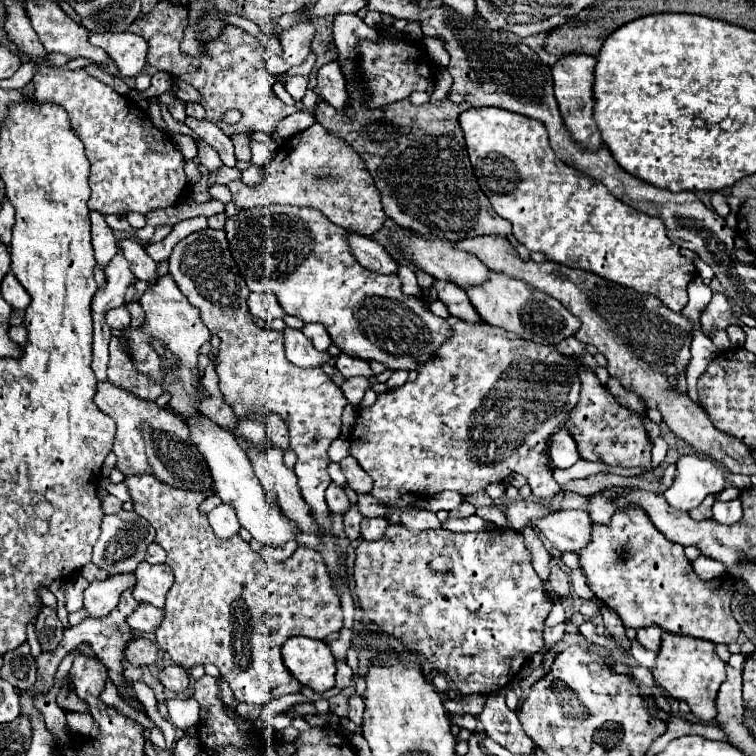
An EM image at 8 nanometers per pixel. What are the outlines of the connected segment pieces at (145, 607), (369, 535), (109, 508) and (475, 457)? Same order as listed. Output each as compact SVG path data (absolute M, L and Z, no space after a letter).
M141 602L137 606L137 610L133 610L133 614L129 614L129 618L125 622L129 622L131 630L153 632L159 626L161 620L163 620L163 610L161 608L149 606L147 602Z
M363 518L361 520L361 538L363 540L377 540L385 534L389 522L387 518Z
M105 496L101 506L103 506L105 514L117 514L123 508L123 502L119 498L115 498L115 496Z
M459 322L453 326L449 342L439 348L435 360L419 368L415 382L387 390L377 396L373 406L359 410L349 452L373 478L371 494L387 508L393 502L401 502L405 494L433 498L443 490L455 490L467 496L517 474L527 478L539 502L549 502L559 492L559 484L549 468L547 448L551 436L565 428L569 410L577 406L581 390L577 368L579 360L561 354L555 346L523 340L487 322Z

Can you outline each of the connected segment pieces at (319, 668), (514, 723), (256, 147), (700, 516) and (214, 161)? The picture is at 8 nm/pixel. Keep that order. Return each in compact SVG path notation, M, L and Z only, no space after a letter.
M293 636L283 644L283 662L289 672L315 692L325 692L335 686L333 674L337 672L337 660L323 640L305 636Z
M501 694L487 696L487 702L479 714L479 722L489 732L489 738L493 738L497 744L505 746L513 754L531 754L533 742L521 730L517 714L507 708Z
M251 140L251 153L252 158L259 158L259 167L261 168L263 168L265 162L269 162L269 158L271 158L271 148L269 148L267 144L263 144L263 142Z
M713 496L705 498L699 508L695 508L695 510L689 512L689 516L691 516L693 520L707 520L707 518L711 518L711 506L713 506L713 502L715 502Z
M199 144L199 158L201 158L201 164L205 164L207 166L207 170L211 172L211 174L215 174L221 166L223 166L223 162L221 162L221 158L219 158L219 154L217 154L217 150L215 148L211 148L209 144Z

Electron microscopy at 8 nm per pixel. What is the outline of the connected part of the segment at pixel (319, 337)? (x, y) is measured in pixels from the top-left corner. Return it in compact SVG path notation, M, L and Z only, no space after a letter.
M305 324L303 326L303 334L313 342L313 346L317 348L317 350L327 350L329 348L329 344L331 344L331 338L329 338L329 334L327 334L327 330L325 330L325 326L321 326L321 324Z

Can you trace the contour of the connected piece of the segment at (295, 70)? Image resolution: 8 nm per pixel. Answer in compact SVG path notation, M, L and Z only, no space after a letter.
M311 54L309 58L307 58L307 62L305 64L301 64L301 66L293 66L293 68L289 68L287 72L285 72L285 76L283 76L283 84L287 82L287 80L291 80L293 76L309 76L311 74L311 70L313 70L313 64L315 64L315 54Z

